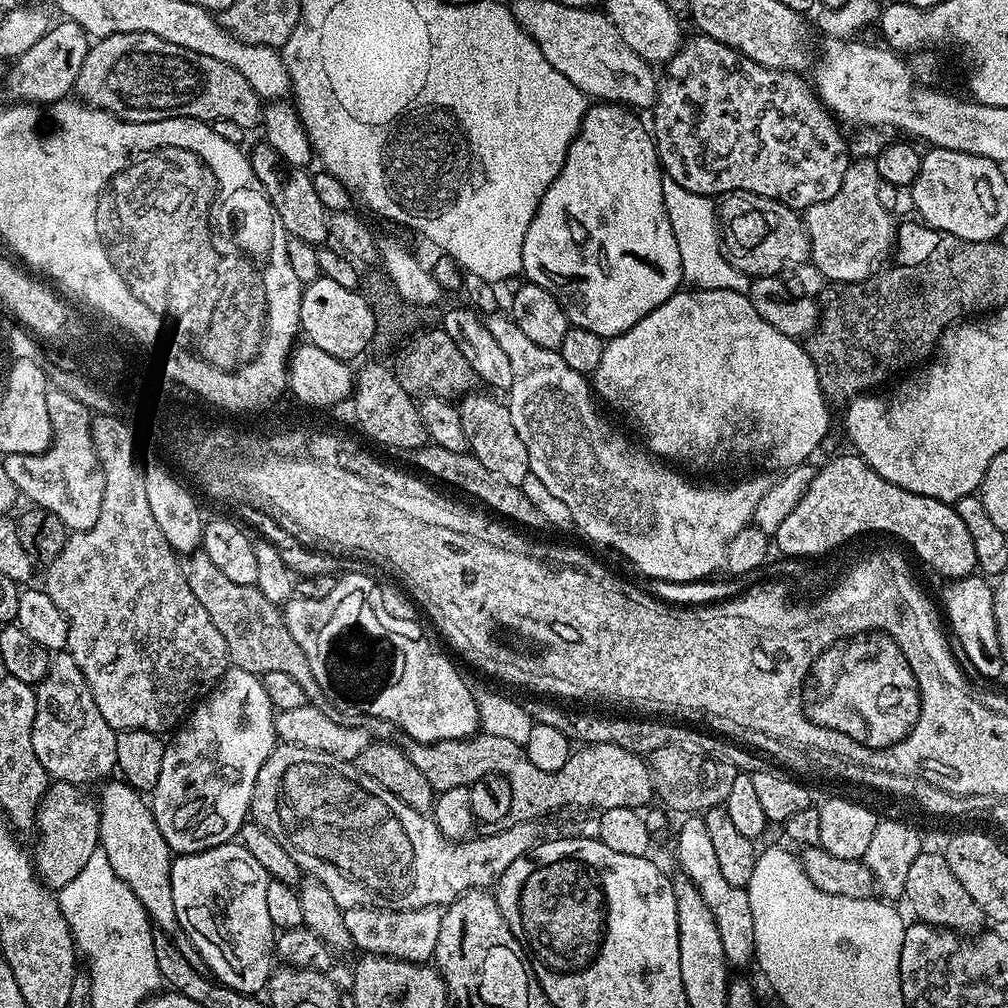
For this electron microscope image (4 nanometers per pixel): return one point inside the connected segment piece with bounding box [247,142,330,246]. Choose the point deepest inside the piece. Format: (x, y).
(295, 200)

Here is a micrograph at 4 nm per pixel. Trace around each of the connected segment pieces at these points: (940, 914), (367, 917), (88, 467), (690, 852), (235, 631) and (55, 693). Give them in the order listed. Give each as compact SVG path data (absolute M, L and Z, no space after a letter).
M922 850L913 864L906 878L903 899L908 900L912 912L921 924L932 924L936 928L947 928L949 932L961 934L976 934L985 927L984 912L970 898L970 893L954 878L954 870L950 870L950 862L946 862L943 851L928 852Z
M346 908L346 930L350 930L353 945L364 954L389 956L395 960L409 960L415 964L431 961L438 946L440 908L419 908L409 912L389 912L378 908Z
M49 390L46 394L46 410L50 414L52 427L52 444L44 452L31 456L30 454L10 454L3 457L2 467L10 474L10 482L14 482L17 493L21 497L29 496L31 503L38 508L50 510L50 514L58 514L62 522L72 532L85 532L98 522L98 513L102 511L102 490L104 479L100 463L92 441L92 416L90 409L78 398L74 398L67 390Z
M692 814L680 824L680 833L676 836L676 860L680 863L679 871L702 896L702 902L710 908L714 916L714 926L718 926L718 935L722 937L722 950L726 950L726 958L733 969L744 968L753 963L754 950L754 914L750 914L750 898L747 891L738 886L730 886L722 869L718 867L718 854L714 850L714 842L710 834L706 834L706 822L703 815Z
M203 550L185 555L182 567L190 590L194 590L194 598L206 606L210 622L214 622L214 626L218 626L218 634L226 638L231 667L250 671L261 678L278 670L281 674L290 674L290 678L294 678L302 690L313 691L316 679L314 670L310 670L310 658L306 658L306 654L302 654L302 646L294 642L294 634L290 634L284 613L278 605L270 602L270 598L266 598L266 594L262 594L255 584L243 584L226 578L226 574L222 574L222 570L210 562Z
M68 651L55 653L49 662L49 670L34 688L36 694L36 713L32 727L34 754L38 754L38 762L46 769L53 781L61 780L81 786L88 786L91 780L103 781L111 777L116 768L116 734L117 729L102 718L102 710L98 710L98 702L94 702L94 694L88 685L88 679L78 670L78 662Z

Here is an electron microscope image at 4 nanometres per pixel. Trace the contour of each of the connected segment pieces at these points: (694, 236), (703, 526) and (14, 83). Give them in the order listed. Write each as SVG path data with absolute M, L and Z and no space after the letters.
M665 178L662 182L662 198L670 218L670 230L674 230L674 238L678 242L678 254L682 254L683 283L696 290L705 288L747 293L749 277L724 257L722 229L713 197L687 192L678 186L678 182Z
M489 315L486 323L498 346L502 346L502 354L510 358L510 370L514 370L514 382L506 392L510 422L514 422L514 430L518 430L518 438L526 442L531 475L542 478L542 486L546 486L554 498L562 498L562 502L566 502L575 531L580 531L586 539L596 544L613 548L641 572L641 577L649 580L691 584L711 577L716 574L711 572L719 568L723 569L728 543L734 534L738 534L738 530L752 524L752 515L758 502L762 502L762 494L766 494L769 481L756 476L753 480L732 484L729 488L691 484L672 469L675 467L661 462L639 443L631 444L600 413L601 405L594 399L594 389L585 373L570 370L570 366L562 362L557 349L534 346L534 342L518 330L511 315L500 315Z
M67 18L59 22L61 24L53 23L44 36L26 50L26 54L11 61L2 84L8 87L13 101L43 106L65 99L75 89L78 70L82 70L82 62L86 62L90 40L82 25Z

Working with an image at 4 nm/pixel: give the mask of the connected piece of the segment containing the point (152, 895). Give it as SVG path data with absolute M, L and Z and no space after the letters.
M123 780L107 781L98 795L100 809L99 834L101 851L107 854L114 872L126 882L135 897L146 909L153 925L165 935L173 935L175 948L185 956L186 962L203 976L211 975L205 959L188 939L184 932L179 931L177 911L174 908L173 887L170 886L172 873L172 853L164 840L151 805L141 796L137 789L130 787Z

